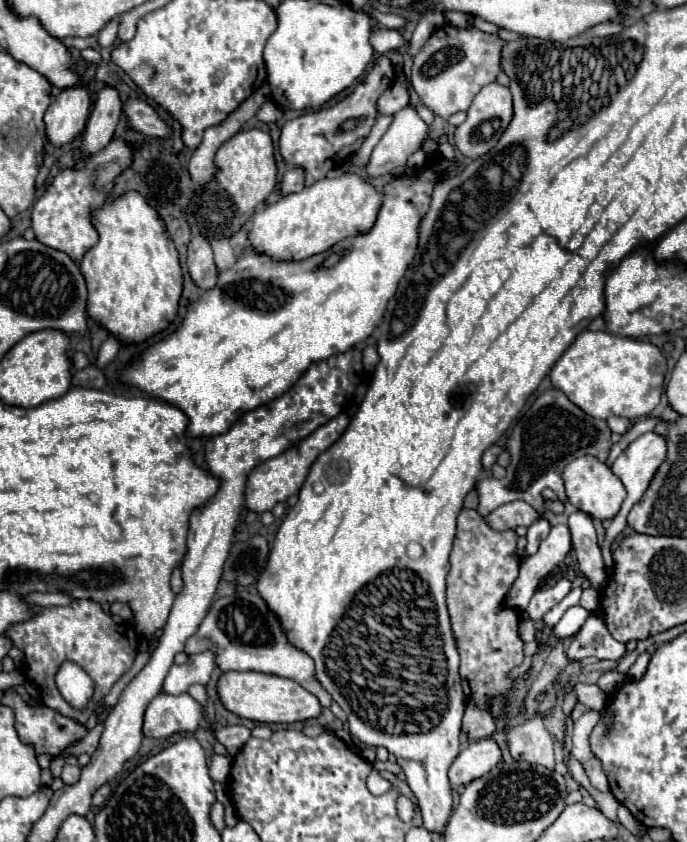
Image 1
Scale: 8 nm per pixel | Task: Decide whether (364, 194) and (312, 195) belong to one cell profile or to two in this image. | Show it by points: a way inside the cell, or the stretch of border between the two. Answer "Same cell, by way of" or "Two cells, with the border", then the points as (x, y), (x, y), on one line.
Same cell, by way of (353, 183)

